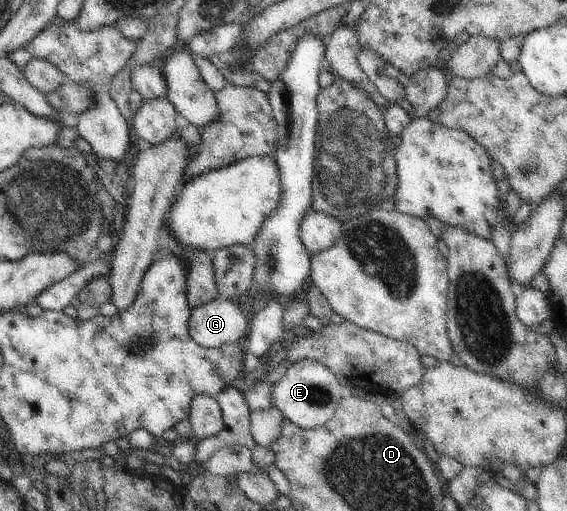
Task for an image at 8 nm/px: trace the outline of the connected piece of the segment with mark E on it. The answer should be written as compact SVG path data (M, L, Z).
M304 359L292 364L285 376L274 384L274 407L283 417L303 429L315 429L327 423L337 411L345 393L335 374L323 363Z

